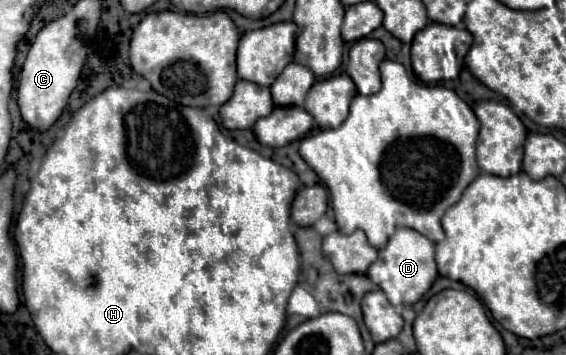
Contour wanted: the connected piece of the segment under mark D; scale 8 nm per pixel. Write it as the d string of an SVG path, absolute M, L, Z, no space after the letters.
M398 227L384 249L380 249L378 259L370 265L368 277L388 295L392 305L412 305L416 303L438 277L434 261L434 243L414 229Z

